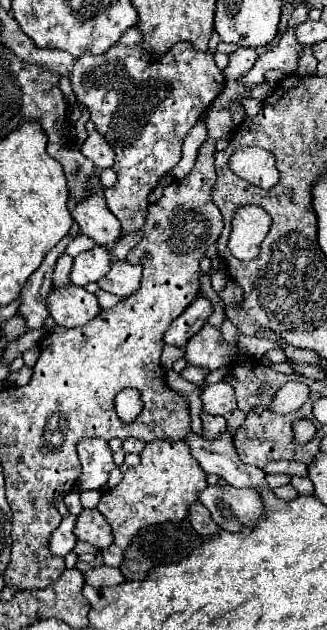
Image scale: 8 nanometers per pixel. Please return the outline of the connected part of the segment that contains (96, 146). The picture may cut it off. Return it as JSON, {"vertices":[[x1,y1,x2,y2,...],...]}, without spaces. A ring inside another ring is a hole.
{"vertices":[[92,131,86,141,82,143,80,147,82,155,86,155,90,161,94,161,96,167,100,169,106,169,106,167,112,167,114,163,114,151,108,147,104,135,100,135,98,131]]}

